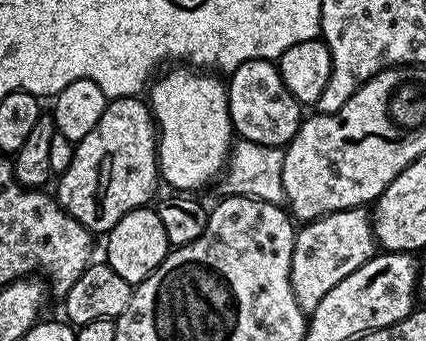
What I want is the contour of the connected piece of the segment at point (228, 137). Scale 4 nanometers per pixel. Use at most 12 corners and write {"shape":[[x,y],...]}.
{"shape":[[170,68],[148,89],[158,172],[198,191],[236,137],[221,76]]}

